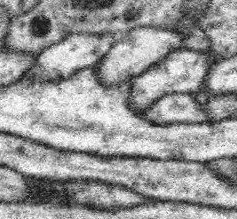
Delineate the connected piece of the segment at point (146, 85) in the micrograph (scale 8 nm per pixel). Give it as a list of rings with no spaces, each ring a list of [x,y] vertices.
[[[179,49],[170,52],[164,60],[150,66],[143,74],[134,78],[134,91],[131,91],[131,98],[128,104],[135,110],[145,110],[148,105],[159,100],[164,93],[187,92],[197,94],[201,90],[210,68],[219,60],[220,54],[216,52],[197,52],[189,49]]]

